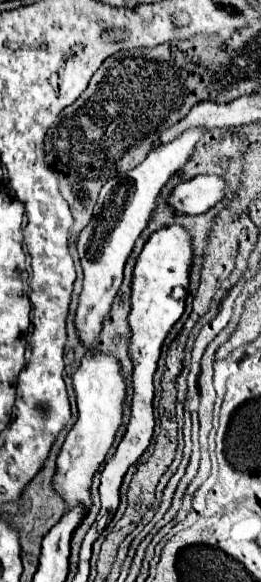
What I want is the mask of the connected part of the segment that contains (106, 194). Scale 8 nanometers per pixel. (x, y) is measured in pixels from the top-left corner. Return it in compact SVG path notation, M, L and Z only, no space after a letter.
M202 127L182 133L174 141L150 151L148 157L136 169L106 181L106 185L102 187L92 221L88 223L88 227L82 229L78 237L78 253L84 269L84 291L80 295L76 311L76 327L82 343L88 345L90 351L94 351L92 343L102 329L102 317L110 311L110 305L122 285L122 271L134 249L134 243L140 237L140 233L148 227L148 221L156 211L156 199L162 187L172 179L176 171L180 171L186 165L204 133L206 129Z

